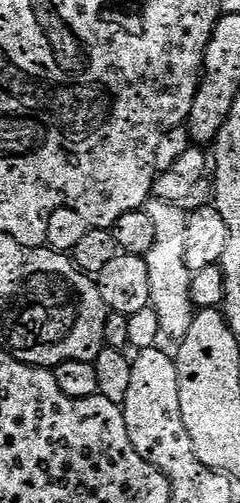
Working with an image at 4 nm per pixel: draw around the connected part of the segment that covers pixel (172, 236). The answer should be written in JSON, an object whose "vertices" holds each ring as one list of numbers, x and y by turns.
{"vertices":[[154,199,148,200,145,212,149,215,149,219,153,219,153,227,157,234,153,247,145,255,149,267,151,305,154,308,163,309,163,314,157,318,160,330,164,334,175,332,178,334,185,325,185,317,184,321,182,317,183,309,191,309,193,305,191,300,193,271,187,265,185,245,185,231,187,230,189,213,182,204,173,201,156,201]]}

